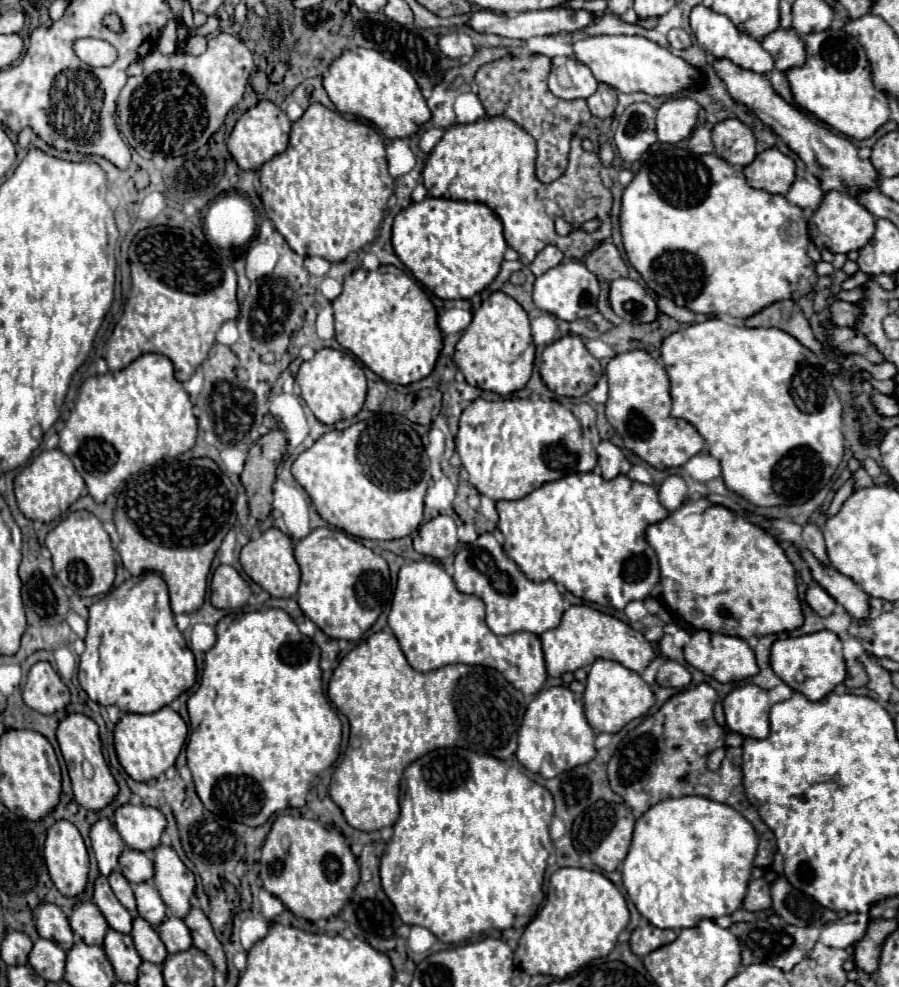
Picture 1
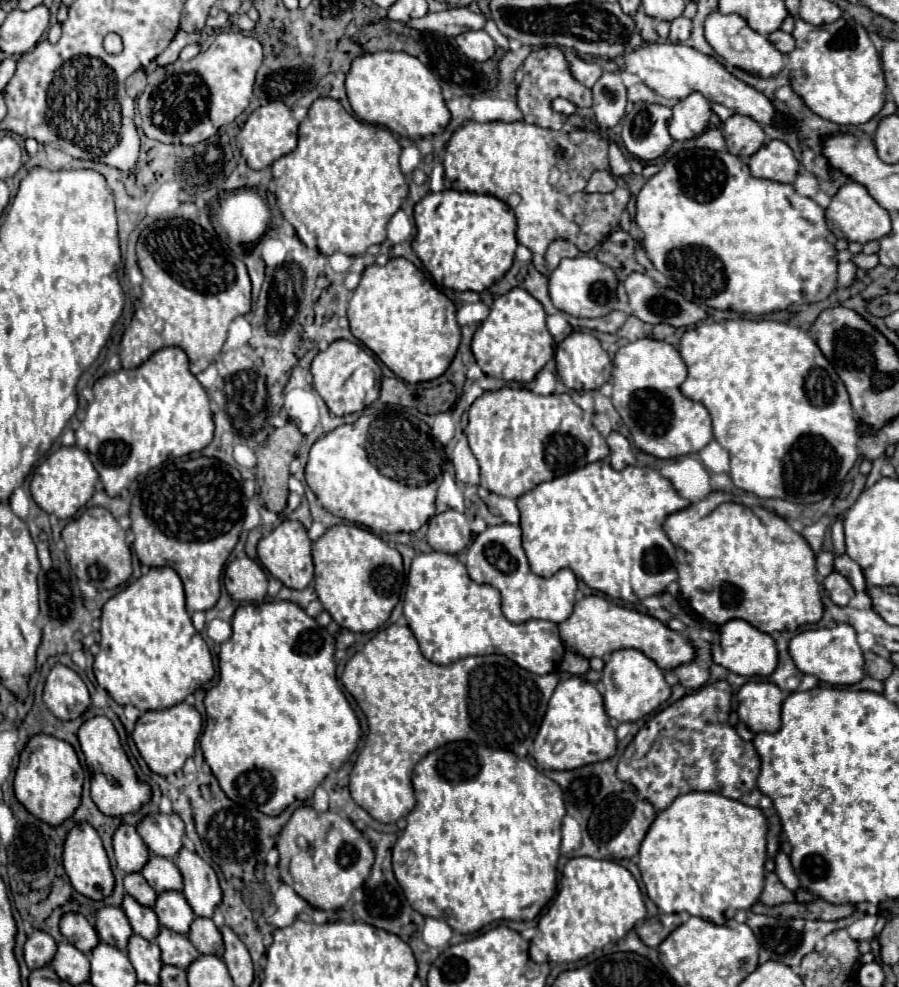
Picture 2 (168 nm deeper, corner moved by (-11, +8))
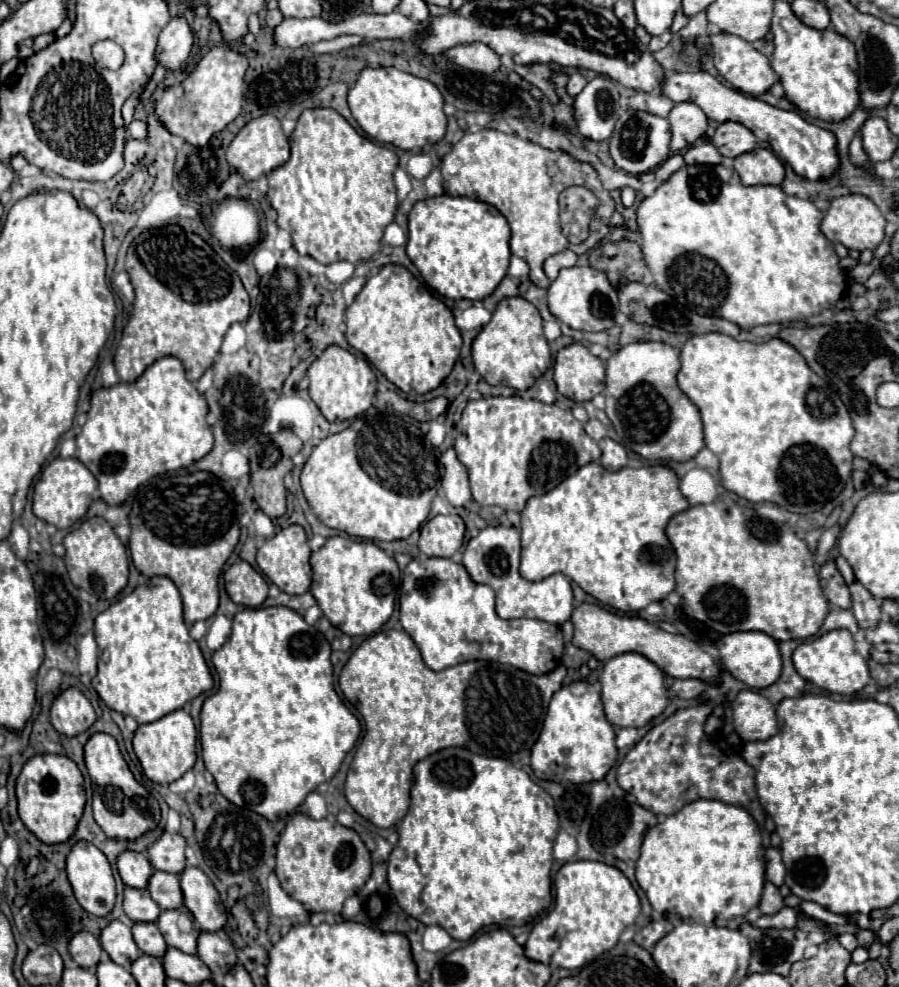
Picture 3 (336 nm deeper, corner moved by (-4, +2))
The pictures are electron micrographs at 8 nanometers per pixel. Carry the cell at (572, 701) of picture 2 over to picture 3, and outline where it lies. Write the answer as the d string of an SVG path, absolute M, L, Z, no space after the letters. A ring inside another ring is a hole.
M585 681L563 685L551 699L543 731L531 751L535 777L555 783L593 783L601 781L617 761L615 729L607 721L599 691ZM569 749L569 755L563 751Z

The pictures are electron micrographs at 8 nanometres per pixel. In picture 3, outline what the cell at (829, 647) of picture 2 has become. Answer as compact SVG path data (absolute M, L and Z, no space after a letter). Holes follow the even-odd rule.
M847 629L829 631L813 641L801 643L793 653L793 663L805 681L809 681L829 693L837 693L837 695L853 695L853 693L861 691L871 679L867 661L855 649L853 635Z

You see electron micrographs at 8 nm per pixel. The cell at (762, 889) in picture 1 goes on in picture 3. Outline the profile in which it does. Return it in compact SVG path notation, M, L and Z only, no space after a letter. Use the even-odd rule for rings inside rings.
M771 881L765 883L765 889L763 889L763 897L761 897L761 903L759 903L759 911L763 915L775 915L777 911L781 911L785 907L785 901L779 893L779 887L773 885Z

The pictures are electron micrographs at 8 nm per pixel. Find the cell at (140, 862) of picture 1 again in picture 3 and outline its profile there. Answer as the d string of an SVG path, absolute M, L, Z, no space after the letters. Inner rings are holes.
M155 871L147 887L149 895L159 903L161 909L179 909L183 905L183 893L179 887L179 877L173 873Z

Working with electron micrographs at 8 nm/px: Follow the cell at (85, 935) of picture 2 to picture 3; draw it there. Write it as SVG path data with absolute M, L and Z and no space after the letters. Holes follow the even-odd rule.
M85 931L77 933L71 939L69 951L71 951L71 957L77 961L77 965L81 965L85 969L95 969L103 957L103 949L99 945L99 939L93 937L91 933L85 933Z

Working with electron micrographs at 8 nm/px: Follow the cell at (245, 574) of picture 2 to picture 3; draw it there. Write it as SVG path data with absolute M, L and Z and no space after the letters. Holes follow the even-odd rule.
M247 561L233 563L225 571L223 579L233 603L245 607L259 607L267 599L267 581Z

